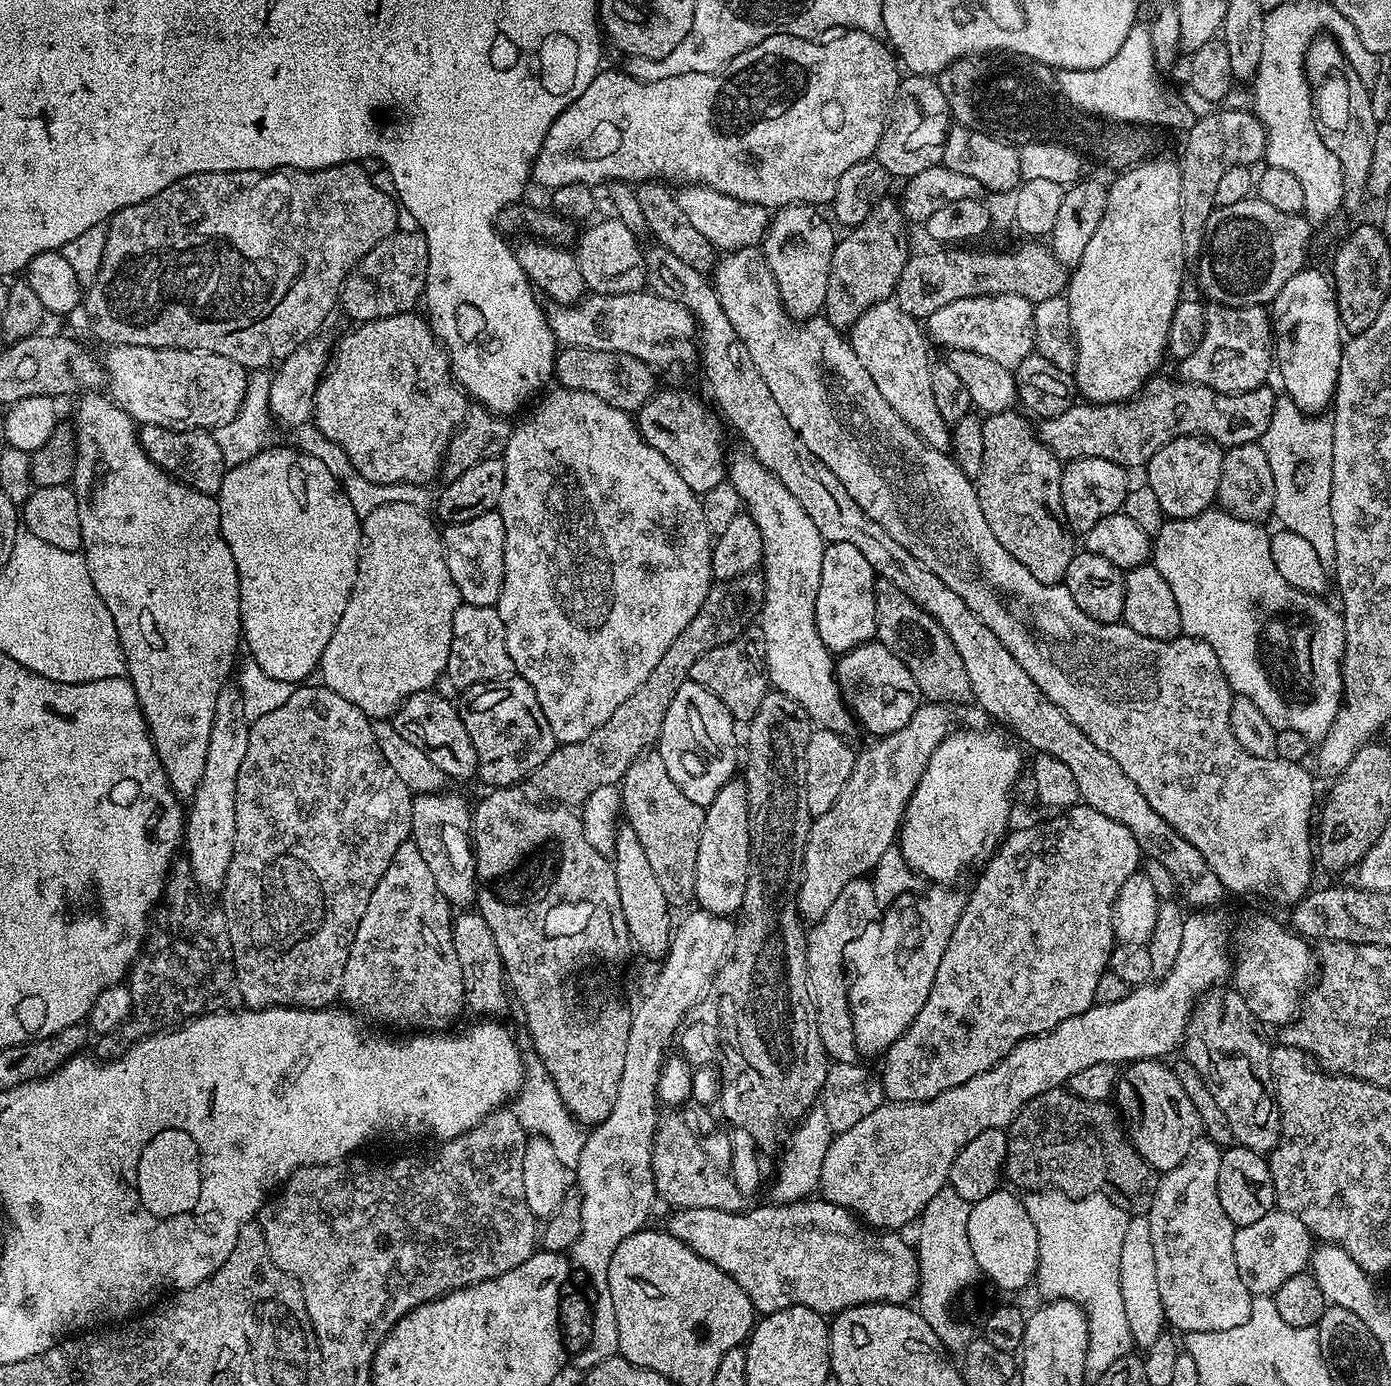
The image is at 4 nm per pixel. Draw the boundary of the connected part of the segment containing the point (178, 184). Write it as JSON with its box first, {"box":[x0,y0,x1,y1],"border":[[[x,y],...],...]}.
{"box":[82,163,398,370],"border":[[[359,163],[339,164],[333,168],[320,168],[317,172],[297,172],[295,170],[277,170],[275,172],[203,172],[194,176],[187,176],[181,180],[176,180],[170,186],[166,186],[166,190],[162,190],[158,194],[154,194],[154,198],[146,198],[146,202],[138,202],[134,206],[126,206],[122,210],[118,210],[118,214],[114,214],[112,219],[106,224],[106,250],[102,254],[102,266],[98,270],[98,278],[94,278],[94,282],[87,285],[86,295],[82,300],[82,312],[88,315],[88,324],[92,327],[92,332],[100,340],[105,340],[105,345],[125,344],[126,346],[146,346],[150,348],[181,348],[182,350],[198,350],[199,352],[209,352],[218,356],[230,358],[236,364],[241,364],[246,370],[252,368],[264,368],[267,364],[275,365],[277,362],[284,360],[298,346],[302,346],[307,340],[313,339],[317,335],[316,332],[324,324],[324,319],[332,312],[332,307],[337,307],[340,290],[344,286],[344,280],[354,270],[356,263],[360,261],[366,254],[370,254],[370,250],[374,250],[374,246],[378,246],[378,242],[382,242],[393,232],[397,231],[396,212],[398,213],[398,204],[391,195],[387,196],[366,173],[363,172]]]}

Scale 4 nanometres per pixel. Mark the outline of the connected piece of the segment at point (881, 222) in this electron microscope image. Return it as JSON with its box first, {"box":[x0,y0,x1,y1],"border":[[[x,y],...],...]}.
{"box":[822,198,908,330],"border":[[[885,198],[872,208],[871,214],[851,229],[849,236],[841,235],[830,262],[830,282],[826,282],[826,302],[822,313],[841,330],[851,329],[870,306],[883,300],[893,299],[898,278],[906,266],[908,249],[908,228],[904,213],[895,199]]]}

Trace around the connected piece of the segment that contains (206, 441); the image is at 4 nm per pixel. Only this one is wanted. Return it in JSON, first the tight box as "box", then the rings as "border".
{"box":[138,424,226,496],"border":[[[146,424],[139,429],[138,435],[146,455],[169,476],[176,477],[182,483],[189,484],[194,490],[204,492],[208,496],[216,496],[219,493],[226,465],[211,431],[191,428],[185,432],[176,432],[172,428]]]}

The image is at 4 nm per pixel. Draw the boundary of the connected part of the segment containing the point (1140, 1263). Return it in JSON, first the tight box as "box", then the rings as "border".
{"box":[1118,1216,1166,1350],"border":[[[1134,1216],[1128,1221],[1126,1234],[1122,1237],[1122,1254],[1118,1258],[1118,1282],[1122,1286],[1122,1306],[1126,1310],[1126,1322],[1130,1322],[1133,1345],[1147,1350],[1154,1346],[1166,1326],[1162,1294],[1158,1294],[1158,1266],[1154,1266],[1154,1242],[1150,1238],[1147,1216]]]}

